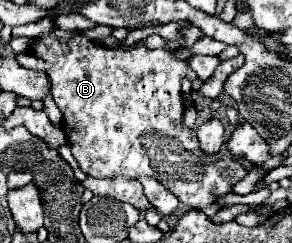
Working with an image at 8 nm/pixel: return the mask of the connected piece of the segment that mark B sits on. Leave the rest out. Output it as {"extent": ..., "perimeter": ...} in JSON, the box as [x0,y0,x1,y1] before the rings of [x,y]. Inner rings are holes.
{"extent":[31,24,247,208],"perimeter":[[[187,24],[181,28],[181,40],[167,40],[163,48],[147,48],[143,42],[133,46],[131,50],[113,50],[103,48],[83,36],[79,30],[65,32],[61,28],[53,28],[49,34],[35,38],[31,52],[45,60],[47,76],[51,80],[51,96],[57,108],[63,114],[63,128],[71,146],[79,168],[87,176],[95,178],[139,178],[153,176],[159,180],[169,192],[173,192],[179,202],[191,208],[205,208],[215,204],[215,200],[231,190],[233,184],[245,178],[247,168],[231,158],[209,156],[199,148],[199,140],[193,130],[183,126],[183,98],[181,98],[181,80],[189,78],[197,80],[197,74],[189,68],[187,60],[177,58],[175,52],[191,48],[205,34],[201,28]]]}

